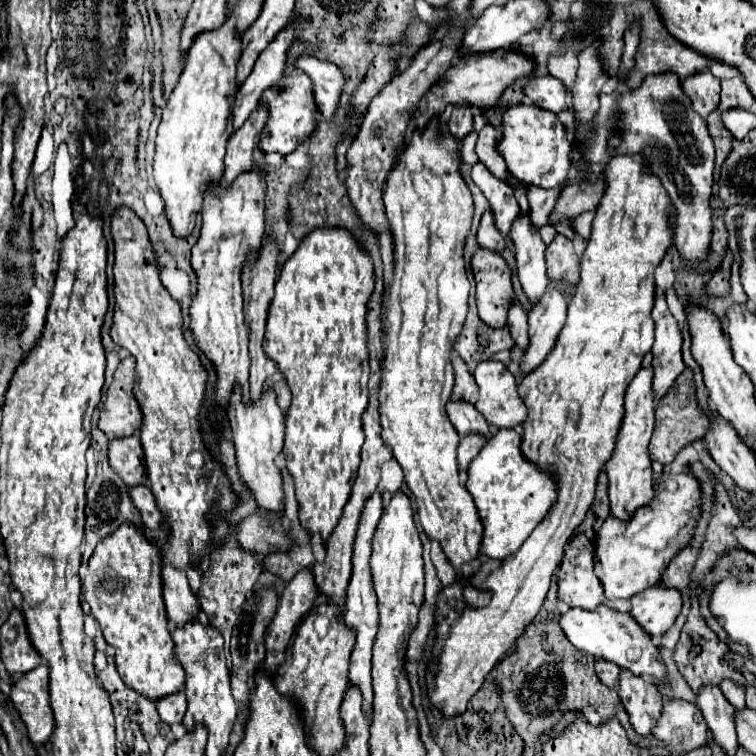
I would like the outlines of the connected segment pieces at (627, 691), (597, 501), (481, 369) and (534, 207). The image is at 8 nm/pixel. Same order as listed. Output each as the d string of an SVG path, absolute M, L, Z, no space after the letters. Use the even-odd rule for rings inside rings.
M622 670L618 694L626 712L630 714L632 728L642 736L652 734L652 728L656 726L662 708L658 686L650 678L640 678L628 670Z
M602 472L598 476L598 488L596 488L596 498L594 498L594 512L598 520L606 520L610 516L610 508L608 508L608 480L606 474Z
M496 360L478 364L474 370L474 380L480 388L474 406L480 410L488 424L496 428L516 428L526 420L526 404L518 396L516 380L504 364Z
M528 186L528 202L530 202L530 218L534 226L544 226L548 224L548 214L554 208L554 202L558 198L560 186L554 190L544 190L544 188L536 188L536 186Z

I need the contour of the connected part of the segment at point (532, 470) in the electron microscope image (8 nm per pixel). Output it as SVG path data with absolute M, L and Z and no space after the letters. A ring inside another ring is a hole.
M498 430L468 468L466 488L474 496L474 504L484 524L484 540L480 554L488 558L506 558L514 554L530 532L542 522L556 502L558 488L552 472L536 468L522 454L522 436L516 430Z

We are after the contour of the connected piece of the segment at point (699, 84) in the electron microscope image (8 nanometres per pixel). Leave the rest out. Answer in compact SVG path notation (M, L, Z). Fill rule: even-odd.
M704 70L698 76L690 76L688 80L684 80L682 88L692 102L692 110L696 110L696 114L700 114L702 118L708 118L708 114L718 110L720 80L714 78L710 70Z

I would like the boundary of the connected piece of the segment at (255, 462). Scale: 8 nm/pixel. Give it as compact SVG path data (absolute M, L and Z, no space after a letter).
M236 388L234 394L230 396L228 418L232 426L232 438L234 438L236 456L238 456L238 472L242 480L252 490L260 508L270 512L280 510L284 492L282 492L282 476L274 460L284 446L284 416L276 404L276 394L272 390L264 390L258 400L244 402L242 390Z

